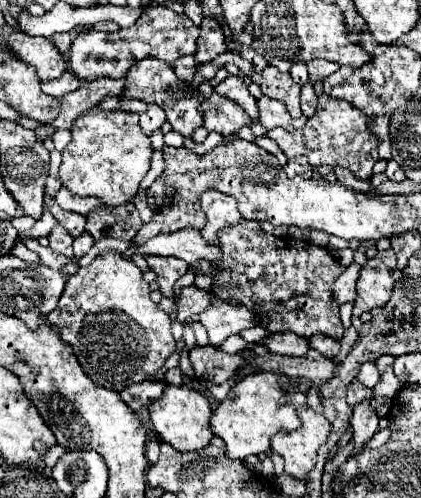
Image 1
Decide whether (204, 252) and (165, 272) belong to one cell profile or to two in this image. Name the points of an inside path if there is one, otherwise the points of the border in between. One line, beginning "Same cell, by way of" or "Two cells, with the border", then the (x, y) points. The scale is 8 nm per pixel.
Two cells, with the border (146, 258), (150, 255), (178, 257), (178, 259), (183, 259), (184, 261), (186, 261), (186, 263), (188, 263), (190, 267)

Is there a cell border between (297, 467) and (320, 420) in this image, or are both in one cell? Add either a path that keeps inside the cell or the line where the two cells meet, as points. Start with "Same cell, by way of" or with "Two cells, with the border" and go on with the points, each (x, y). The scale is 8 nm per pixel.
Same cell, by way of (298, 458), (304, 451)

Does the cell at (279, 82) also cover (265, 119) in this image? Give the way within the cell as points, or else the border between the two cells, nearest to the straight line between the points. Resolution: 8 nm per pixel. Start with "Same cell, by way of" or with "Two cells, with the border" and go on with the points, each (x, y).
Two cells, with the border (264, 96), (281, 101), (281, 104), (286, 106), (287, 112), (293, 118), (303, 116)

